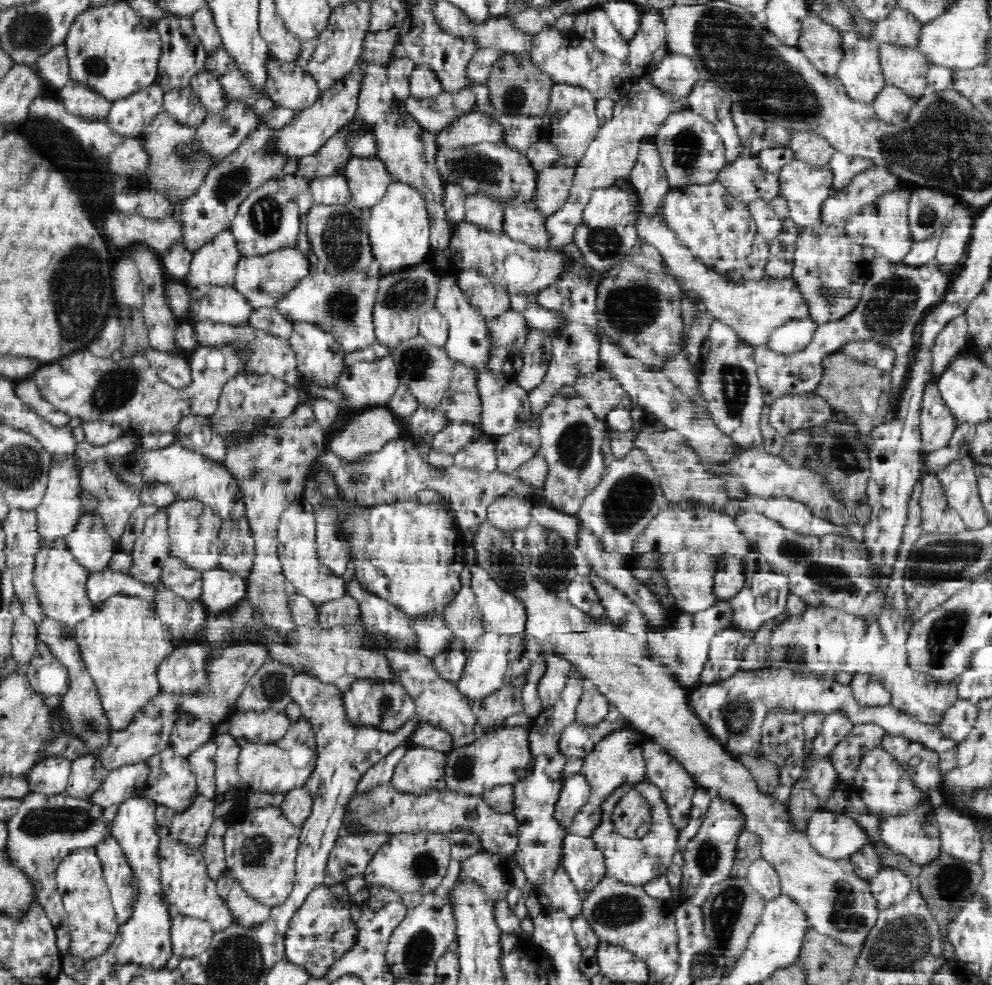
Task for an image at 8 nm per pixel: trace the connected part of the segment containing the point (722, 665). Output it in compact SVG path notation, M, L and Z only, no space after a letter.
M733 628L722 630L722 633L713 639L709 651L710 660L704 666L700 684L717 683L738 672L740 660L744 657L745 645L753 639L753 636L742 637L742 634Z

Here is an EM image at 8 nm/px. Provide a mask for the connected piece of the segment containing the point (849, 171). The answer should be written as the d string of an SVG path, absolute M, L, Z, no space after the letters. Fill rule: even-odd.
M835 149L830 158L828 168L833 173L833 189L841 189L846 186L855 176L873 168L874 160L864 156L849 156Z

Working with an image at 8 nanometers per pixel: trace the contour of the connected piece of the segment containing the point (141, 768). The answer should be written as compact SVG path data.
M145 761L132 766L122 766L110 771L99 790L89 794L86 799L92 806L99 806L102 811L112 806L119 809L126 800L137 796L143 786L146 786L146 777Z

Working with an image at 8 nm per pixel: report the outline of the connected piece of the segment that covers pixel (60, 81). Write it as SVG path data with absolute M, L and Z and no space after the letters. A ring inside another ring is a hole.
M57 45L47 54L36 59L33 68L52 92L70 83L66 47L62 45Z

